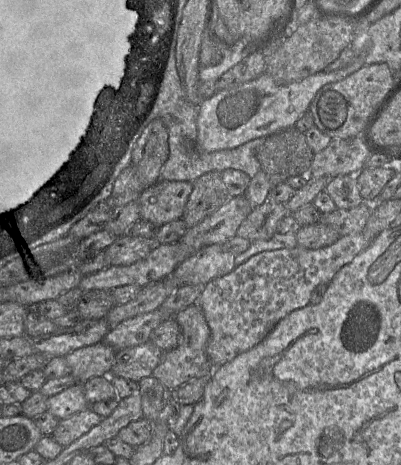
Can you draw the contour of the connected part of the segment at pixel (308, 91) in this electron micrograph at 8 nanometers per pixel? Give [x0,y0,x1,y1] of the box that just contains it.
[197,55,365,152]

